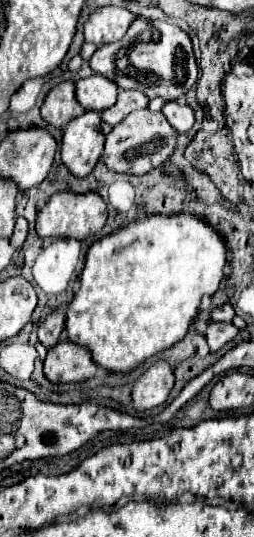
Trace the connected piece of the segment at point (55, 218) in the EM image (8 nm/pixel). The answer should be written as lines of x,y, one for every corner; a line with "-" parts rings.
60,191
50,197
46,207
38,213
36,219
36,231
38,235
44,237
68,237
68,239
86,239
98,231
102,231
106,223
106,203
96,191
88,193
70,193
70,191

